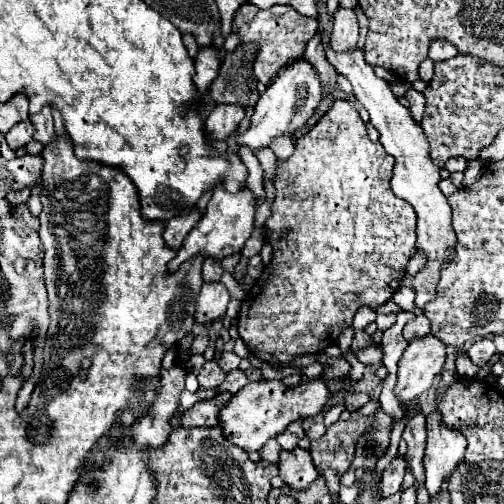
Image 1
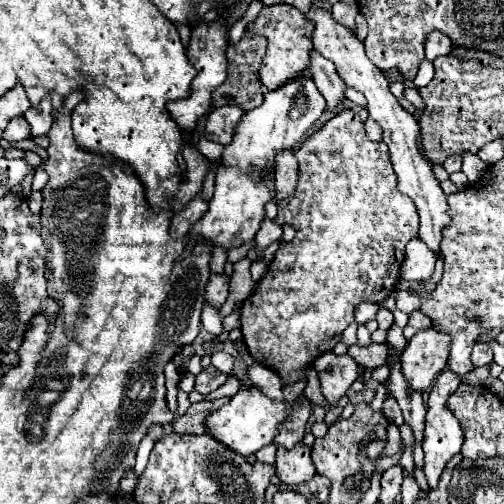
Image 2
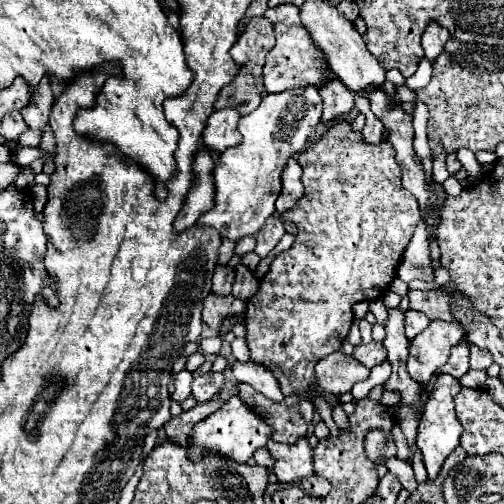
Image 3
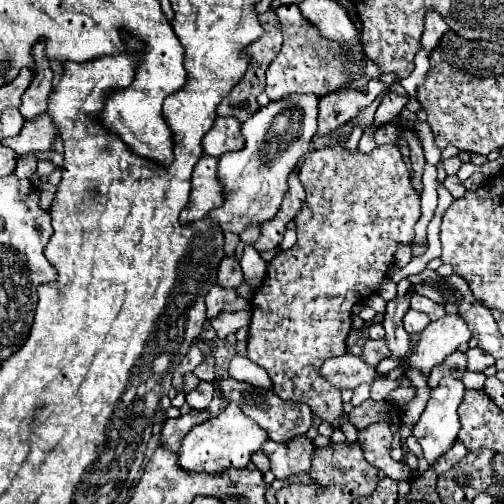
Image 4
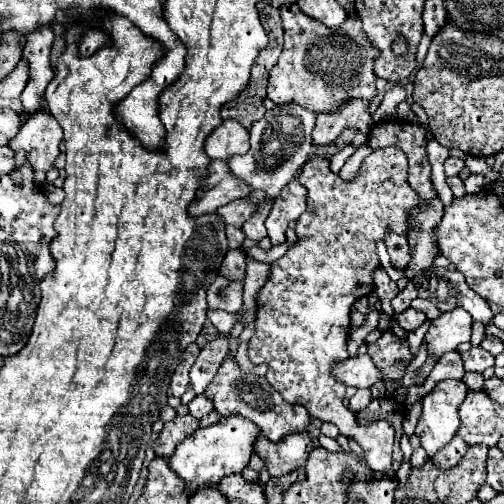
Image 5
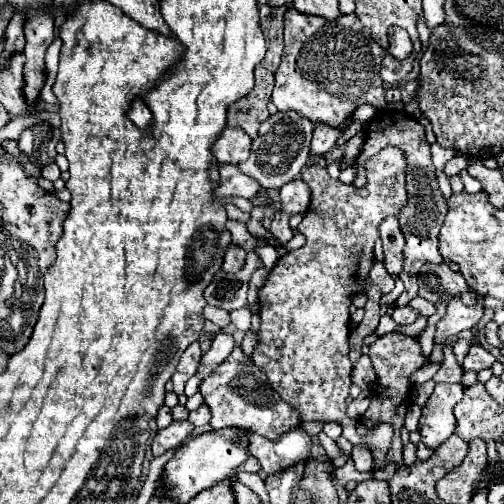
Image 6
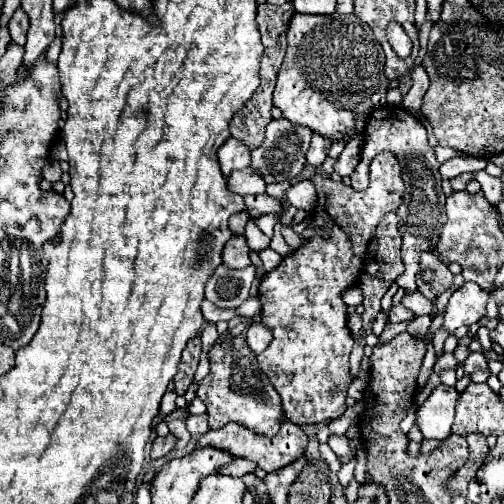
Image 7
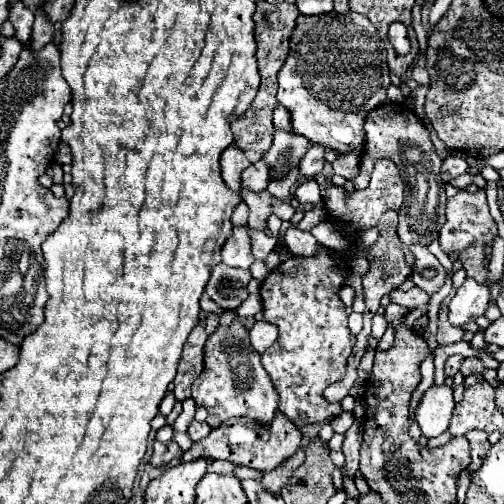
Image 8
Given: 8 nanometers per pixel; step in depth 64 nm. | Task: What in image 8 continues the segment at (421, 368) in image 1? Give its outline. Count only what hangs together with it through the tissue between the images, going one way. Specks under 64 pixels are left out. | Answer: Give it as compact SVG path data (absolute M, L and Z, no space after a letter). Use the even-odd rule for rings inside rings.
M466 278L464 284L458 288L456 296L450 300L450 324L462 326L466 322L472 322L476 316L482 316L486 312L488 300L490 290L484 284L476 284L476 280Z

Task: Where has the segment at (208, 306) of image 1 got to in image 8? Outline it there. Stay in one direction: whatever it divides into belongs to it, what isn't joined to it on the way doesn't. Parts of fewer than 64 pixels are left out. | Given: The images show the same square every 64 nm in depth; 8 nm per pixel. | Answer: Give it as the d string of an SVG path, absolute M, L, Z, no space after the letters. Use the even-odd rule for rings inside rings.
M236 226L232 236L222 246L222 262L232 268L248 270L254 262L248 226Z

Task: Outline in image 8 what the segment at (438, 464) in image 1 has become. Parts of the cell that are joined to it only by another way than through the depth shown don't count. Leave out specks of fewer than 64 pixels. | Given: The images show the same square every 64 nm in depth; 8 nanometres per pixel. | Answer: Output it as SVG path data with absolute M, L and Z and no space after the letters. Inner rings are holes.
M442 384L442 386L432 386L424 392L420 404L414 410L414 418L422 428L422 434L432 438L448 430L452 412L454 412L452 388Z

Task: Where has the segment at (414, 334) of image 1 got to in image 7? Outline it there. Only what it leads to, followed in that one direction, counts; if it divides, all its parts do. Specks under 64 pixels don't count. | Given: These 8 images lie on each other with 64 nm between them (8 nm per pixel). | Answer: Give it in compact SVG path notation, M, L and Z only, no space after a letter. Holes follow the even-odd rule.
M396 304L388 310L388 322L404 322L404 320L412 320L412 318L414 318L412 310L404 308L402 304Z

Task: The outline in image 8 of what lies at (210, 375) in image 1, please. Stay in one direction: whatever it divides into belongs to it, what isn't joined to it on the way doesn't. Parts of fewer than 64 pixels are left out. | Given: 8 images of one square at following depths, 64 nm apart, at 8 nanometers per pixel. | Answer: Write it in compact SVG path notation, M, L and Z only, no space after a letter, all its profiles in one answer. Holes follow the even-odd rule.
M194 420L194 422L190 424L190 428L188 428L188 436L190 436L192 442L198 442L198 440L202 440L202 438L208 436L208 434L210 434L210 426L208 426L206 422Z

